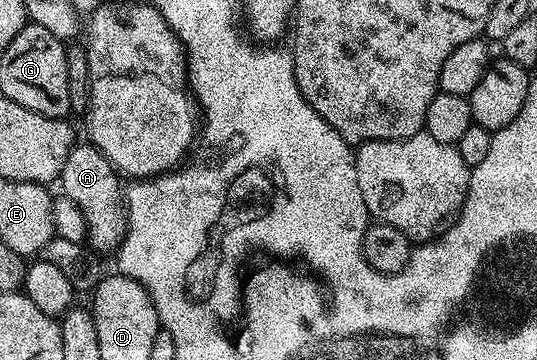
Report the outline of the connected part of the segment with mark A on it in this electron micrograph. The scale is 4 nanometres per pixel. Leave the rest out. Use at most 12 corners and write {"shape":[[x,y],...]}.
{"shape":[[94,144],[69,150],[61,192],[85,214],[90,247],[127,233],[120,173]]}

